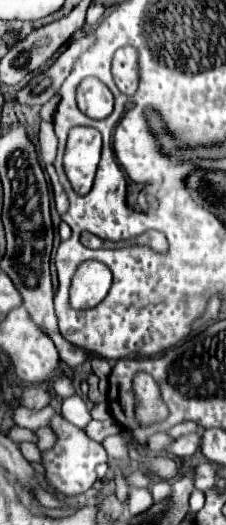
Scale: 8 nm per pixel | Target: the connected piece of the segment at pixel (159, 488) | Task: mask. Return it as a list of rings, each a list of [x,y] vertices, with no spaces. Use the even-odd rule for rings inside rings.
[[[156,480],[156,482],[152,484],[150,492],[152,492],[154,500],[156,500],[156,502],[160,502],[160,500],[166,500],[166,498],[170,498],[170,496],[172,496],[172,486],[170,486],[170,482]]]

